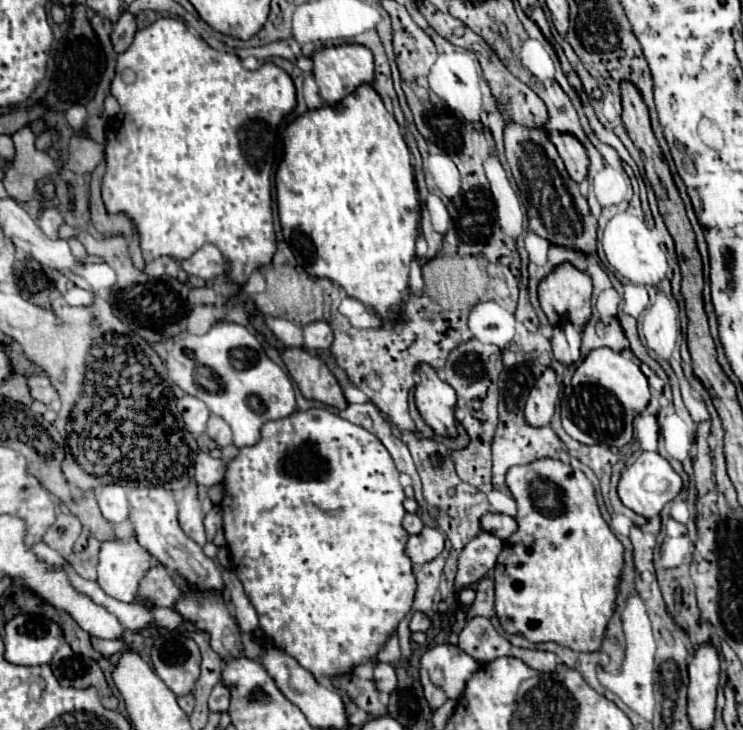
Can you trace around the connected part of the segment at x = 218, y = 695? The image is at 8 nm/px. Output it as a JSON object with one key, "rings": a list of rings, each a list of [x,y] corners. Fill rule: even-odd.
{"rings":[[[218,683],[210,693],[208,707],[210,711],[228,711],[228,705],[230,705],[230,691],[228,687],[224,687],[224,683]]]}

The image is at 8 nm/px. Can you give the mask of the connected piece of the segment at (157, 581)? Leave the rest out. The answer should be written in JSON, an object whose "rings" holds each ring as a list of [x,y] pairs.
{"rings":[[[154,565],[148,571],[148,575],[140,581],[138,595],[144,601],[152,601],[156,607],[174,607],[182,599],[180,589],[162,565]]]}

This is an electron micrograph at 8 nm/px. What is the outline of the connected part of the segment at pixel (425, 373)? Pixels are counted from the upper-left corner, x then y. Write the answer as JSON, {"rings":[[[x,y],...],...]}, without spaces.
{"rings":[[[420,363],[416,367],[416,375],[420,381],[414,389],[414,399],[420,415],[438,435],[456,435],[454,389],[446,381],[442,381],[428,363]]]}

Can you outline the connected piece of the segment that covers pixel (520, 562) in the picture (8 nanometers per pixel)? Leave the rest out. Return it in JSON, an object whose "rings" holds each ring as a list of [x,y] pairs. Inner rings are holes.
{"rings":[[[536,459],[528,465],[510,467],[506,485],[518,503],[518,531],[506,539],[506,547],[494,567],[496,615],[502,629],[508,635],[524,635],[532,643],[554,641],[572,651],[596,651],[614,611],[616,585],[624,565],[624,547],[602,519],[590,479],[580,469],[572,469],[558,459]]]}

